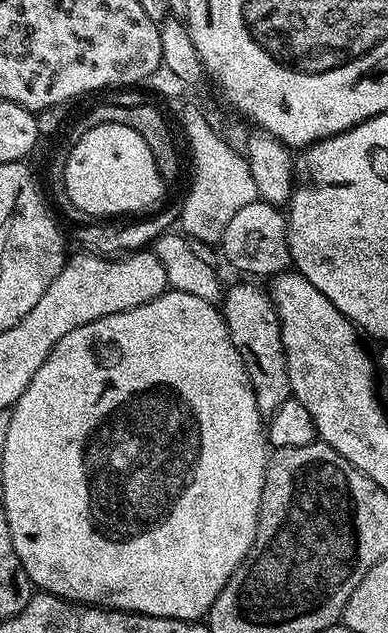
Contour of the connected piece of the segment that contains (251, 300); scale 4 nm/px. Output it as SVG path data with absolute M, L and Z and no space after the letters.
M233 285L223 293L223 316L231 343L243 359L247 379L255 397L257 409L261 414L274 413L279 403L290 400L289 376L285 362L285 348L281 342L281 320L268 292L257 285Z

